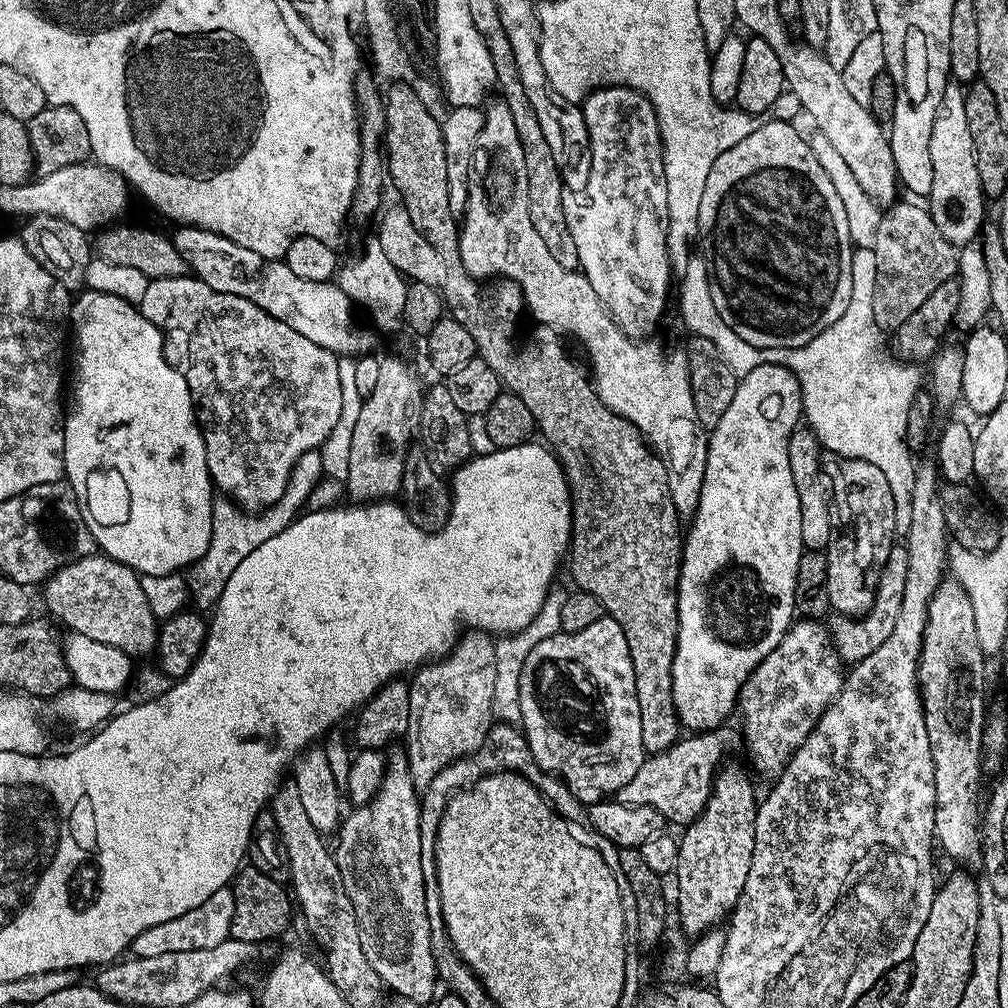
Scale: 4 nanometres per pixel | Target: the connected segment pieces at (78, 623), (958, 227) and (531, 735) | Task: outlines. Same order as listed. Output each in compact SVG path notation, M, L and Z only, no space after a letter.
M93 554L70 562L49 576L42 585L44 604L68 627L68 630L106 642L133 658L153 655L158 635L158 621L142 594L140 576L125 564Z
M950 82L942 102L938 102L938 114L934 114L934 130L930 130L930 166L934 166L934 183L926 197L928 213L934 218L934 226L942 230L942 238L954 246L975 241L984 222L986 197L982 182L978 182L978 162L974 162L974 138L970 138L970 125L966 122L965 89L959 83Z
M605 614L598 622L586 626L586 630L577 632L562 632L556 636L548 637L530 651L522 666L521 672L521 718L522 735L528 741L528 748L532 751L532 762L537 769L544 772L561 772L568 788L580 800L585 800L585 805L591 806L605 794L616 793L622 785L630 782L634 774L638 774L638 766L642 766L646 755L642 746L642 714L638 714L638 694L634 690L634 662L630 662L630 646L626 646L626 634L622 634L622 626L614 622L611 616Z

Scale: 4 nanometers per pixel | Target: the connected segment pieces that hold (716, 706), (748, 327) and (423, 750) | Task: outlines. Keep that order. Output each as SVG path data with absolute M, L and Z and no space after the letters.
M763 364L754 370L750 370L750 374L739 377L736 389L734 390L734 399L730 401L730 407L727 408L726 414L722 414L722 419L718 421L718 426L710 429L708 437L708 457L706 458L706 474L702 478L702 490L698 498L698 506L696 513L690 518L689 526L686 528L686 535L682 540L682 555L680 557L680 581L678 582L678 590L676 597L678 598L678 638L676 639L676 653L674 654L674 666L672 667L672 677L674 678L674 706L676 713L680 715L681 725L685 729L691 730L696 734L708 734L713 730L711 728L719 729L724 719L727 718L731 712L735 713L738 708L738 701L740 698L740 687L748 681L749 676L757 668L760 663L770 654L770 650L774 650L778 646L778 642L782 642L782 638L792 627L794 617L797 615L796 599L794 598L794 586L796 585L796 575L798 574L798 562L800 555L806 551L804 543L802 542L802 510L798 502L798 490L794 490L794 474L790 474L790 454L788 453L788 443L790 442L790 434L801 423L802 420L802 405L800 402L800 387L794 378L794 374L790 369L785 368L783 364Z
M775 118L761 123L754 134L742 138L730 150L710 166L710 178L706 178L706 190L702 190L702 206L698 209L698 244L701 244L702 255L708 262L708 285L710 286L710 296L714 302L714 308L738 334L738 338L750 342L750 346L755 348L801 348L806 346L822 330L826 330L842 314L846 314L846 306L850 303L851 296L851 256L854 249L852 239L850 238L850 226L846 226L846 210L842 206L842 198L838 198L834 186L830 183L830 178L822 166L818 166L818 158L814 158L814 150L807 139L800 137L800 132L795 127L795 123L787 120L777 120Z
M468 630L457 639L452 651L439 660L431 661L417 669L408 684L408 730L406 751L408 766L413 773L431 774L442 770L453 760L467 758L480 751L488 739L488 730L494 723L491 703L494 693L495 643L489 633Z

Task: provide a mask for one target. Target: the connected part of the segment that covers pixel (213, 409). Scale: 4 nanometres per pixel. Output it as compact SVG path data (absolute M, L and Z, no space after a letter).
M191 274L171 276L161 280L148 280L144 285L144 293L138 307L141 314L152 324L162 326L164 347L170 353L171 359L178 362L186 378L186 386L192 395L192 406L196 409L196 424L202 433L202 446L206 450L208 475L211 477L213 485L219 491L221 488L224 491L221 493L244 512L263 512L265 508L282 498L291 471L294 470L295 463L302 457L302 454L319 449L320 445L326 442L327 435L330 434L330 430L334 429L334 425L338 421L342 409L342 389L338 380L337 353L318 346L318 342L310 342L310 338L302 338L302 334L298 334L298 330L286 326L286 322L278 322L278 318L266 314L266 310L259 309L254 302L238 297L237 294L222 294L218 290L206 286L206 282L197 280Z

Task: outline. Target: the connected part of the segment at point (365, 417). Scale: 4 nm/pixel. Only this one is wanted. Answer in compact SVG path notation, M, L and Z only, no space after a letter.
M396 356L383 357L378 366L378 379L374 390L363 397L358 422L355 423L354 434L351 435L349 478L346 481L346 492L353 501L375 502L395 497L400 492L400 479L404 477L404 461L410 455L408 439L413 439L414 425L420 418L420 401L422 399L422 384L416 381L416 376Z

